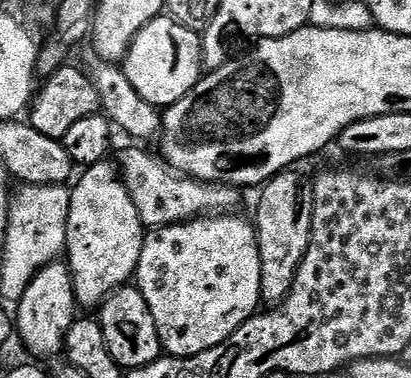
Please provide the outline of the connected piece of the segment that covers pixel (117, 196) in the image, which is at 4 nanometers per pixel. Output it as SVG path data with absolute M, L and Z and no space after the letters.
M104 159L88 166L85 174L76 178L77 186L72 186L69 194L65 253L81 307L100 306L114 289L134 280L147 232L126 182L108 163Z

